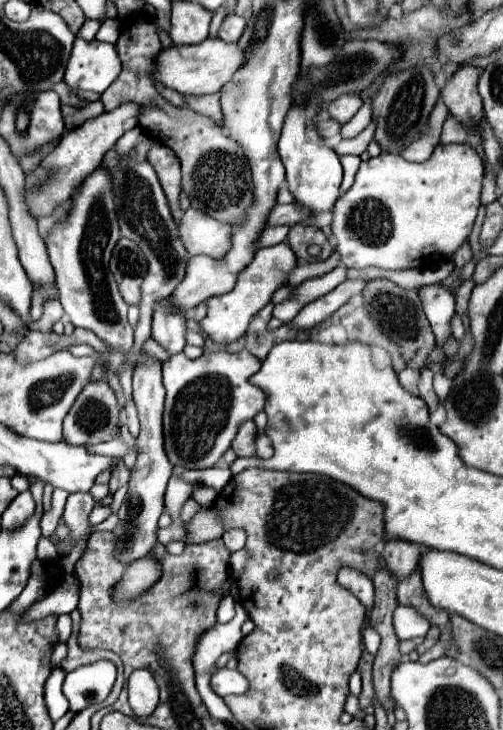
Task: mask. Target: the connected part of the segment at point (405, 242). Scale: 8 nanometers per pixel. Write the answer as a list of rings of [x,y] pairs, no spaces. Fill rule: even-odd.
[[[437,144],[431,158],[425,162],[407,162],[405,158],[397,156],[397,154],[379,154],[377,158],[371,158],[367,162],[361,162],[361,168],[355,176],[355,184],[335,202],[335,218],[333,218],[333,234],[337,238],[337,250],[341,254],[341,264],[347,268],[355,268],[355,270],[363,270],[369,266],[375,268],[383,268],[383,270],[407,270],[407,268],[415,268],[417,260],[427,256],[451,256],[463,242],[469,240],[471,230],[473,230],[473,222],[477,216],[477,210],[481,206],[481,188],[483,188],[483,160],[477,154],[475,148],[471,148],[469,144]]]

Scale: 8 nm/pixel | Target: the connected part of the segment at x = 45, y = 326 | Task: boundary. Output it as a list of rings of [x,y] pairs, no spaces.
[[[48,300],[44,303],[44,312],[42,319],[36,322],[30,322],[28,327],[30,330],[41,332],[50,332],[54,323],[61,319],[64,313],[63,307],[59,300]]]

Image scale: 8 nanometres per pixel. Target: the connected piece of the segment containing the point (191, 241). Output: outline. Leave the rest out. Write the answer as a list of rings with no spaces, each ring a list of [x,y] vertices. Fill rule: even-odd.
[[[189,208],[189,210],[185,210],[183,220],[181,220],[181,238],[183,238],[185,250],[191,256],[205,254],[205,256],[211,256],[211,258],[221,258],[227,252],[229,244],[231,244],[231,226],[225,224],[225,222],[219,222],[219,220],[211,218],[207,212]]]

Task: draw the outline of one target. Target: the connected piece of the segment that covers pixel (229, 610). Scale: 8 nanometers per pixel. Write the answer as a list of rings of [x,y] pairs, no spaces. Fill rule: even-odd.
[[[227,594],[227,596],[221,598],[219,610],[217,610],[217,620],[219,622],[229,622],[233,616],[235,616],[235,600],[233,600],[231,594]]]

